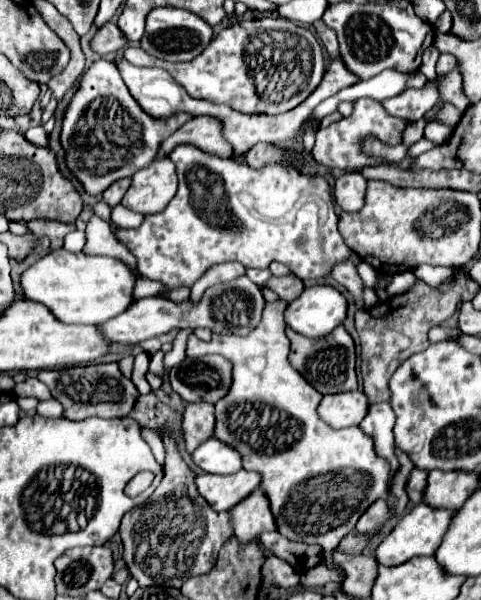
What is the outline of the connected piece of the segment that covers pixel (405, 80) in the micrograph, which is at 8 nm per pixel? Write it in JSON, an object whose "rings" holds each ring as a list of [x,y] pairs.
{"rings":[[[386,69],[386,71],[382,71],[380,75],[376,75],[376,77],[368,79],[368,81],[360,81],[360,83],[356,83],[352,87],[342,89],[338,95],[328,97],[326,101],[322,101],[314,109],[310,119],[312,117],[322,119],[324,115],[336,111],[338,103],[342,103],[342,101],[350,101],[352,103],[352,101],[356,101],[360,97],[370,97],[370,99],[376,99],[376,101],[384,101],[388,97],[400,95],[406,89],[422,89],[426,85],[426,81],[428,81],[426,75],[420,73],[420,71],[416,71],[416,73],[400,73],[396,69]]]}

